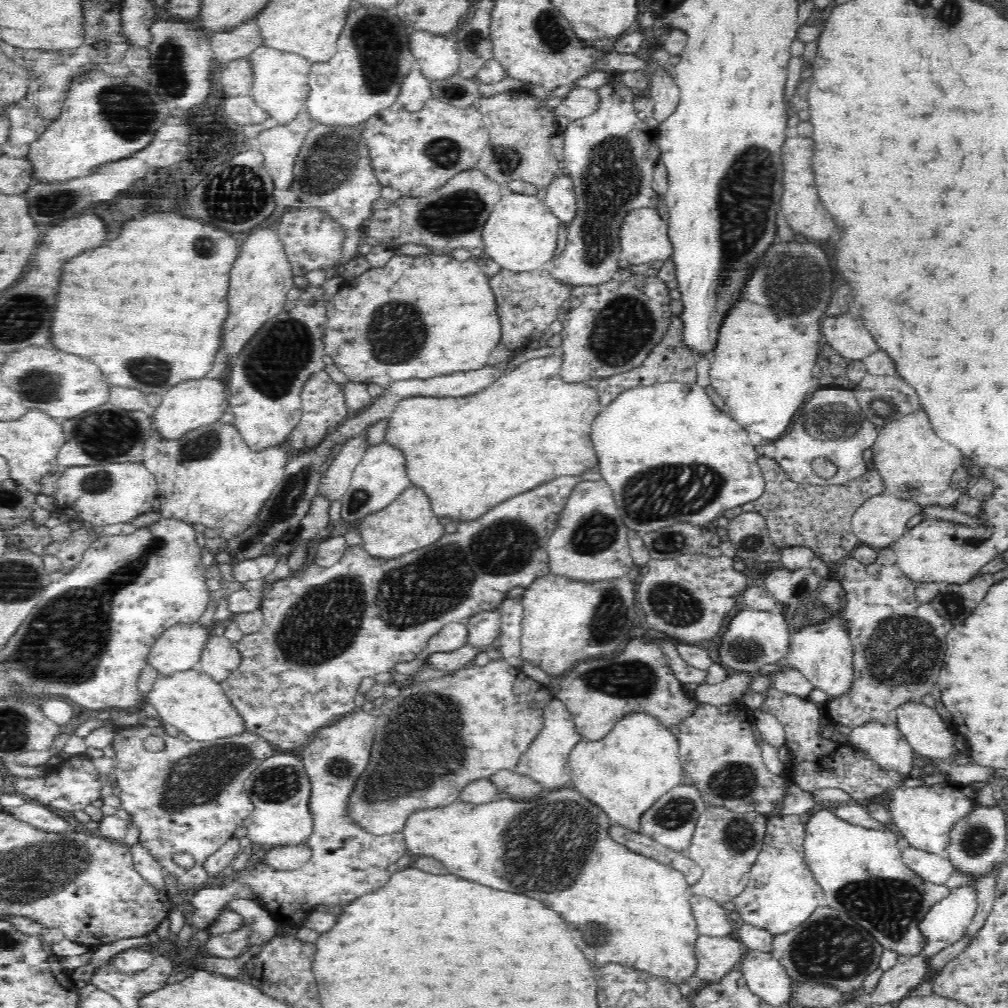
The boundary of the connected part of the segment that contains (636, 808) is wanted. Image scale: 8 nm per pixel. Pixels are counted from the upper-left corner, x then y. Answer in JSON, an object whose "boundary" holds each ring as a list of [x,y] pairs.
{"boundary":[[[644,711],[624,713],[602,738],[598,740],[580,740],[569,750],[567,761],[571,768],[570,785],[584,797],[598,805],[613,823],[639,831],[638,817],[669,789],[682,783],[685,774],[682,772],[679,759],[679,744],[674,731]]]}

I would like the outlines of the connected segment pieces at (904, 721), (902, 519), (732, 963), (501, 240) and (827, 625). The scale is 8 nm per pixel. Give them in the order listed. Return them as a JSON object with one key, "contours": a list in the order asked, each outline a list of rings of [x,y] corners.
{"contours":[[[[908,701],[899,704],[896,708],[896,726],[899,732],[905,736],[908,744],[914,752],[925,757],[938,760],[950,760],[955,752],[954,732],[944,723],[942,717],[938,715],[936,709],[924,705],[922,702],[915,703]]],[[[885,493],[869,496],[854,510],[850,525],[852,532],[859,538],[861,544],[876,547],[888,547],[898,540],[902,533],[910,526],[914,518],[923,517],[925,507]]],[[[699,934],[694,942],[695,975],[703,984],[719,980],[728,970],[738,967],[746,947],[734,936],[706,936]]],[[[506,194],[495,202],[488,218],[481,225],[480,238],[484,256],[492,258],[502,269],[516,272],[530,272],[549,265],[557,248],[559,220],[548,210],[536,194]]],[[[831,616],[826,620],[798,630],[790,636],[792,643],[784,658],[784,665],[798,669],[811,683],[820,688],[829,700],[837,700],[846,694],[853,681],[853,646],[840,620]]]]}

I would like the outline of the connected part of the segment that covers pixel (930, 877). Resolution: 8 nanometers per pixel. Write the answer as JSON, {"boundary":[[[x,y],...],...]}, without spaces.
{"boundary":[[[912,845],[902,850],[901,859],[918,876],[934,884],[945,884],[954,870],[953,862],[945,854],[928,852]]]}

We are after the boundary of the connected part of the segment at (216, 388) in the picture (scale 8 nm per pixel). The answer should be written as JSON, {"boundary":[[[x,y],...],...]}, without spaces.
{"boundary":[[[200,378],[186,379],[175,384],[162,393],[160,405],[151,413],[153,417],[153,428],[160,431],[160,435],[175,439],[185,432],[200,425],[218,421],[222,414],[228,410],[225,381],[223,378]]]}

